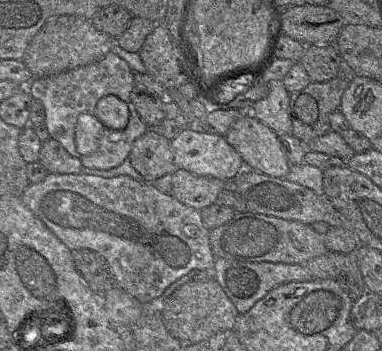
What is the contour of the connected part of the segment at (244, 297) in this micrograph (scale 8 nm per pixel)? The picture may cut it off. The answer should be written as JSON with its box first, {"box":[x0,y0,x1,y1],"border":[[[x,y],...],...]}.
{"box":[214,257,314,314],"border":[[[215,257],[214,279],[234,303],[239,314],[244,314],[277,286],[289,282],[307,282],[314,277],[301,264],[238,262]]]}

